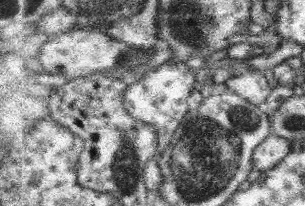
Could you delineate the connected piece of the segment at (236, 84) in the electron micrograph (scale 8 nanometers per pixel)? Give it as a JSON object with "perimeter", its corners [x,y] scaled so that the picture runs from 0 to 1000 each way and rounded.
{"perimeter":[[[810,335],[787,359],[761,359],[757,383],[748,383],[738,413],[839,510],[872,500],[895,437],[879,413],[866,359],[830,335]]]}

